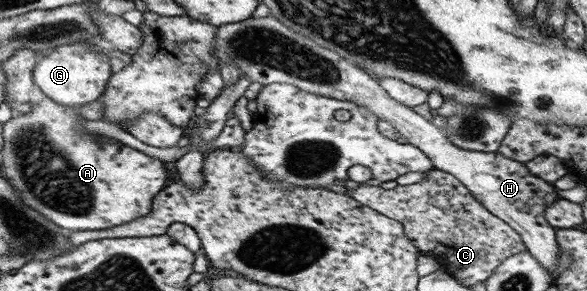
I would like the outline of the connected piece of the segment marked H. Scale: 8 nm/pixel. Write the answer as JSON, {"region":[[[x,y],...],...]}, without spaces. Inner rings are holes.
{"region":[[[250,16],[236,23],[217,26],[211,53],[216,55],[218,67],[220,64],[233,63],[249,81],[256,81],[262,86],[288,83],[314,95],[349,101],[358,107],[367,108],[378,120],[390,124],[406,143],[417,147],[430,161],[432,168],[452,175],[466,186],[484,209],[505,221],[521,238],[525,250],[542,269],[549,275],[556,271],[559,263],[556,229],[550,227],[544,219],[543,209],[559,196],[553,185],[530,175],[524,163],[506,159],[498,152],[468,151],[450,144],[441,129],[391,99],[372,75],[344,61],[344,58],[328,48],[320,47],[311,39],[289,30],[273,17]]]}

